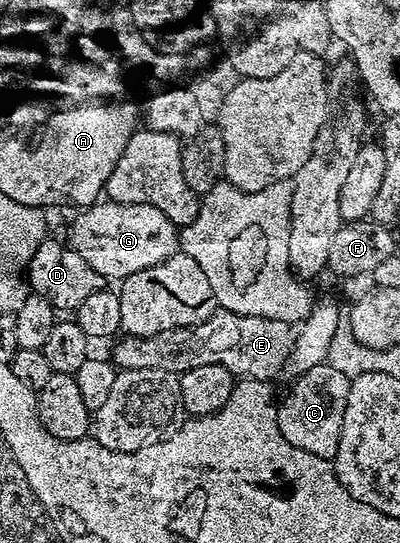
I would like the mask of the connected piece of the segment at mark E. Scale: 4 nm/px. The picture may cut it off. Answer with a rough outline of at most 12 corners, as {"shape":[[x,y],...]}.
{"shape":[[216,307],[200,325],[121,336],[117,370],[218,363],[271,382],[295,347],[286,321]]}

